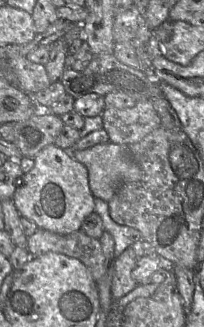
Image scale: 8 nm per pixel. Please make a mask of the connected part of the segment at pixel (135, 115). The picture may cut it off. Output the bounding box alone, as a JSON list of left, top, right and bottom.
[101,100,161,145]

